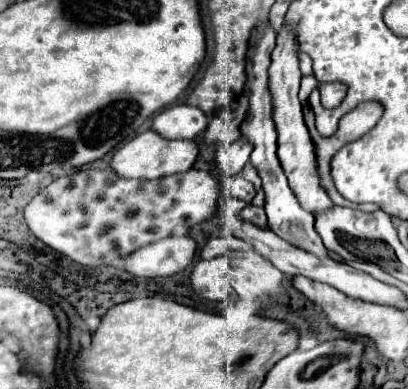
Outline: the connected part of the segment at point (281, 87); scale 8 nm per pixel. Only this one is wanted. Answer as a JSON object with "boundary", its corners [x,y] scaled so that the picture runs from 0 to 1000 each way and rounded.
{"boundary":[[[694,64],[689,85],[679,90],[679,121],[669,131],[669,162],[659,172],[659,234],[669,254],[669,311],[679,326],[679,404],[689,414],[689,429],[708,460],[708,481],[718,481],[718,496],[728,501],[738,532],[748,542],[797,542],[797,532],[811,532],[816,517],[806,501],[792,491],[782,476],[777,455],[777,414],[772,414],[772,388],[767,368],[757,352],[757,337],[743,316],[743,290],[738,290],[738,265],[733,265],[733,208],[738,208],[738,183],[733,183],[733,152],[728,152],[728,105],[718,80]]]}

